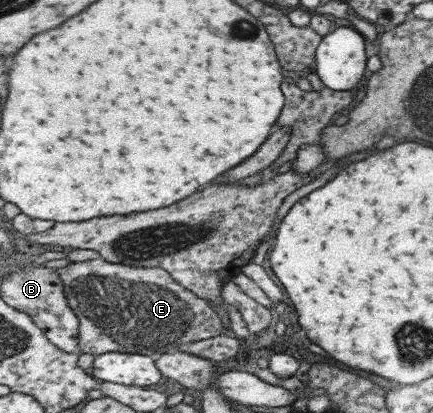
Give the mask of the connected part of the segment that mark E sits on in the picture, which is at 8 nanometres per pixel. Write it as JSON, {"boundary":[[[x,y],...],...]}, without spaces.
{"boundary":[[[100,257],[92,261],[72,263],[58,269],[70,307],[81,319],[81,352],[93,356],[109,352],[152,356],[158,360],[165,352],[176,351],[184,343],[198,342],[220,336],[223,321],[211,303],[178,283],[165,268],[132,267],[107,262]]]}

